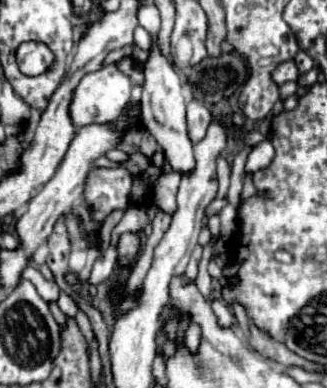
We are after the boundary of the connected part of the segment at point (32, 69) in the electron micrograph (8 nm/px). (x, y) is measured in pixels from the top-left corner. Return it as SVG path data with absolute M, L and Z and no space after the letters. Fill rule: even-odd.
M38 41L22 43L16 51L16 59L18 59L20 71L24 75L34 75L34 77L48 71L48 67L52 67L52 63L56 61L50 47Z

